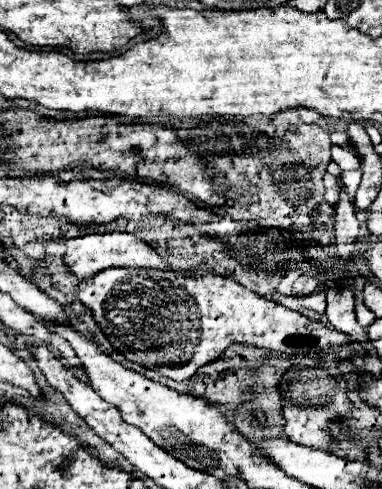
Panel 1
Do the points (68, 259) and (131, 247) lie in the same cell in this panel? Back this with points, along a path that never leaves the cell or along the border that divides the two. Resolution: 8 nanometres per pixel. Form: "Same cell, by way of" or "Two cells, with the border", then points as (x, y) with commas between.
Same cell, by way of (75, 255), (126, 258)

